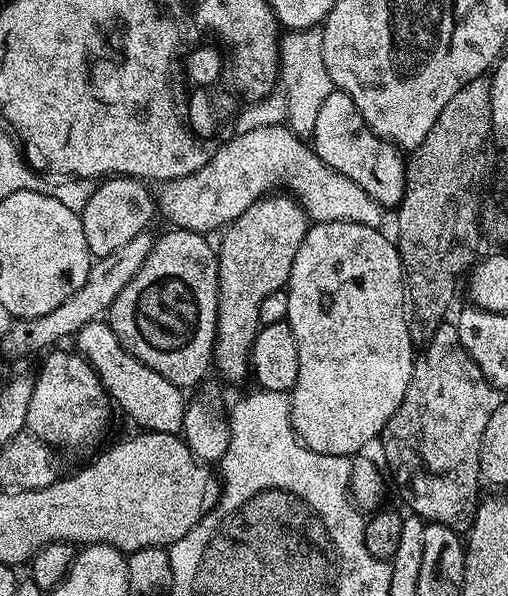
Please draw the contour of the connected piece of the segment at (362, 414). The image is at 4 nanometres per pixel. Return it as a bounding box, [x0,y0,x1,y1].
[287,221,415,456]

